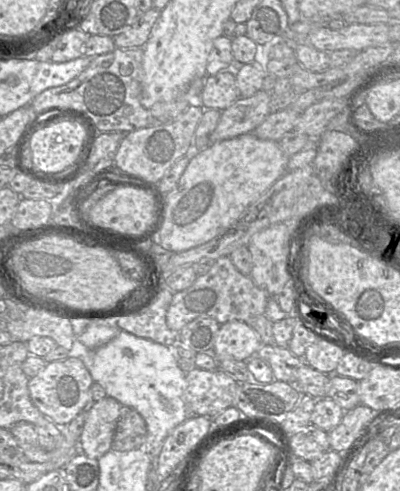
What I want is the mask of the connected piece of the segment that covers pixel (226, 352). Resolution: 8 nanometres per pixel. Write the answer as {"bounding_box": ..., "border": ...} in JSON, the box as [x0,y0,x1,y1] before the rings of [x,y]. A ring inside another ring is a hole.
{"bounding_box":[213,321,263,361],"border":[[[229,321],[221,324],[213,354],[216,358],[248,361],[263,345],[260,335],[246,322]]]}

